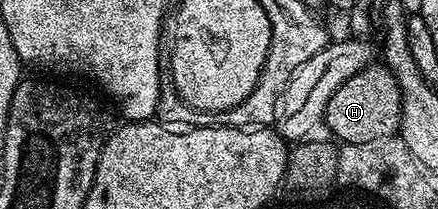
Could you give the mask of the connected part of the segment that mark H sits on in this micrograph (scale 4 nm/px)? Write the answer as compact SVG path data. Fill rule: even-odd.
M373 61L366 69L354 73L346 85L339 87L326 105L323 126L329 127L341 144L365 143L379 139L391 139L400 130L400 90L394 73L383 62Z

